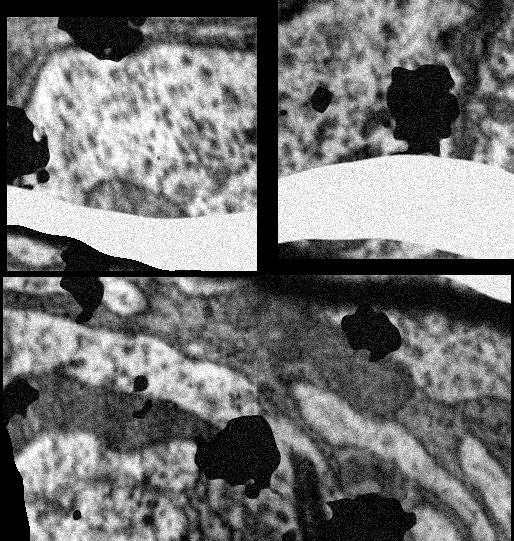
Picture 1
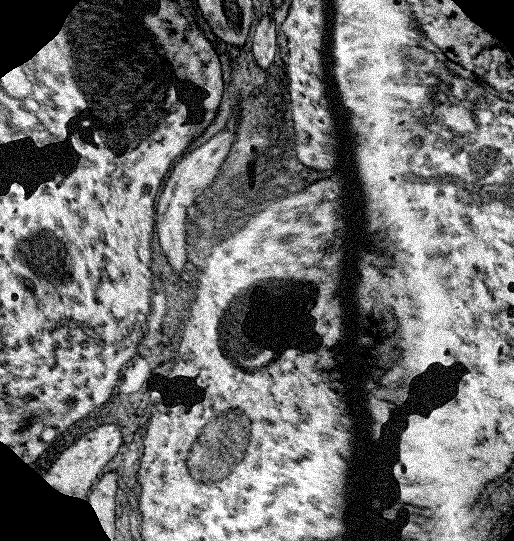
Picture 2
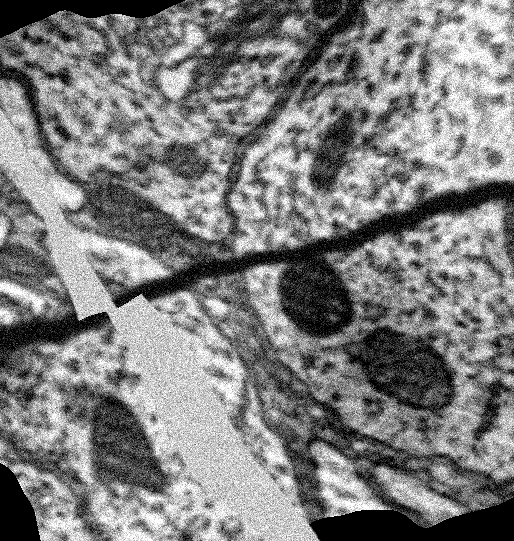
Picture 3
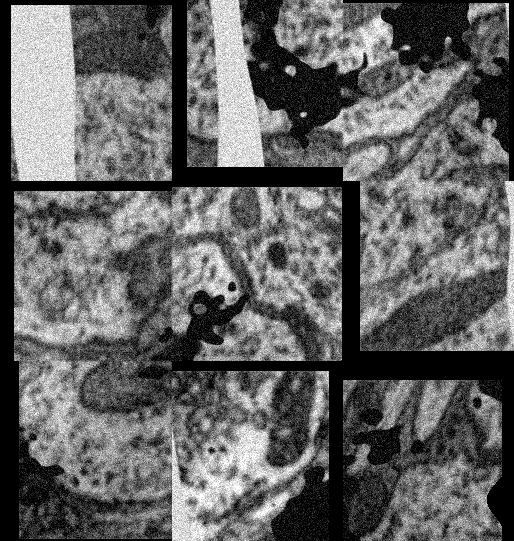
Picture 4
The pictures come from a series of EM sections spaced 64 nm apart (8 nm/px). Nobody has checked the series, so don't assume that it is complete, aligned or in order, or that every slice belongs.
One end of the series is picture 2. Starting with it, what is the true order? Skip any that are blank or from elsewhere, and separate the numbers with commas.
2, 3, 1, 4

